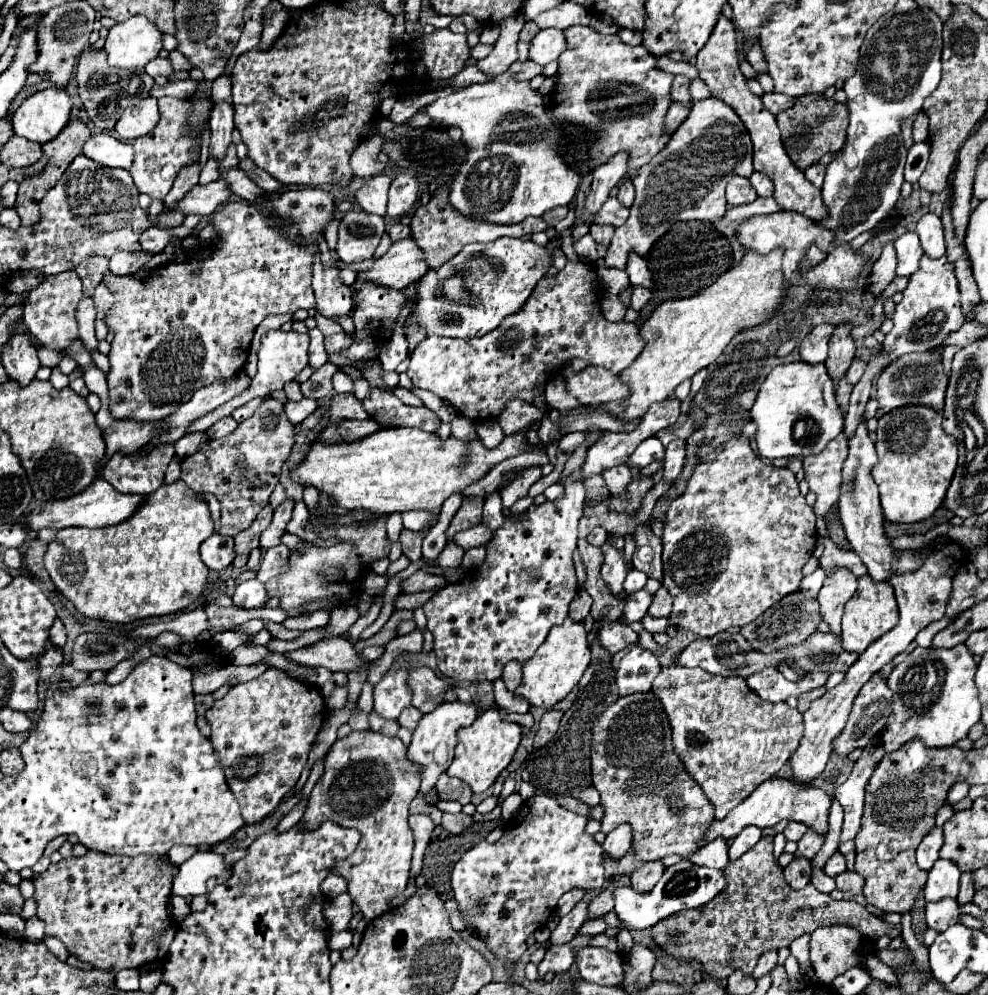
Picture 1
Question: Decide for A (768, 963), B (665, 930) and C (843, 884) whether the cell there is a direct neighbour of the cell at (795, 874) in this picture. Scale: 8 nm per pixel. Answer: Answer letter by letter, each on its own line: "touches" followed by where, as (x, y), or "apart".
A: apart
B: touches (790, 886)
C: apart

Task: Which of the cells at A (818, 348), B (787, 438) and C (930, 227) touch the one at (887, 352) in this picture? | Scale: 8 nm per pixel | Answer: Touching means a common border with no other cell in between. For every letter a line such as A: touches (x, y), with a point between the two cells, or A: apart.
A: apart
B: touches (843, 423)
C: touches (932, 257)

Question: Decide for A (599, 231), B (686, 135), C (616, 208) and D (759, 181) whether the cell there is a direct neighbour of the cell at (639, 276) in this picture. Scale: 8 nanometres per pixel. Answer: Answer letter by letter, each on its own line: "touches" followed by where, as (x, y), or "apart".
A: apart
B: touches (628, 255)
C: apart
D: apart

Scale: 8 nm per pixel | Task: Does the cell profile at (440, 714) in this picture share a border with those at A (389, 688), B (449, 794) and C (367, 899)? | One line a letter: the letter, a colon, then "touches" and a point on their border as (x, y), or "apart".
A: apart
B: touches (437, 779)
C: touches (417, 765)

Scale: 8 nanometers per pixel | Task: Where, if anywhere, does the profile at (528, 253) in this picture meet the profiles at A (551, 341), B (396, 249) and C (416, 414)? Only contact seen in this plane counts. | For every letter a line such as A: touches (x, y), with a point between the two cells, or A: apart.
A: touches (495, 326)
B: touches (423, 274)
C: apart

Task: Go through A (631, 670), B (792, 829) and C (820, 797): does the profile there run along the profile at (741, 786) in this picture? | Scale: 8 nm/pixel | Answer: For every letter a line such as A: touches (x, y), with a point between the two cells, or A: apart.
A: touches (654, 679)
B: apart
C: touches (744, 799)

